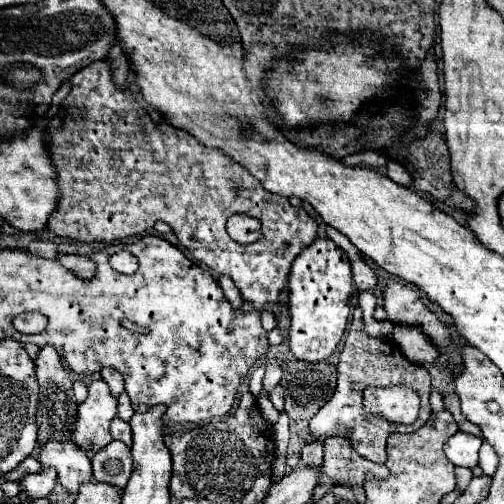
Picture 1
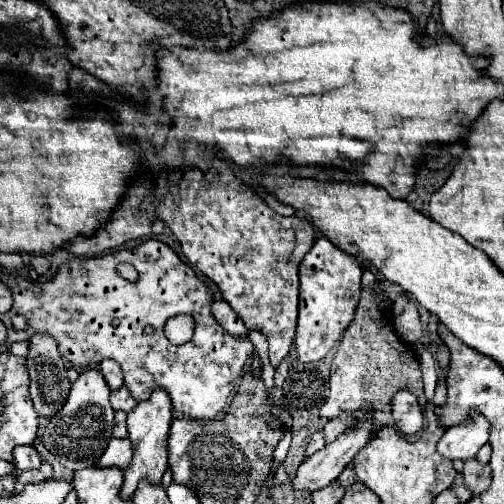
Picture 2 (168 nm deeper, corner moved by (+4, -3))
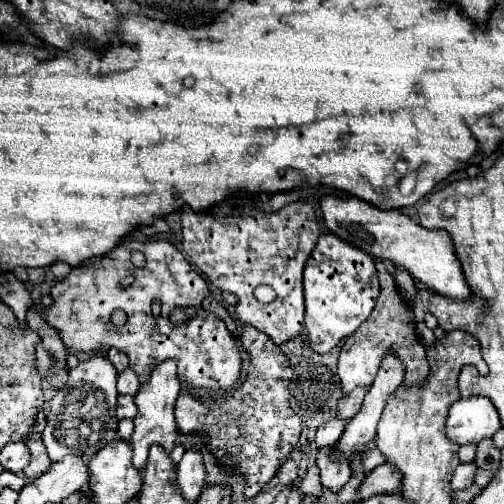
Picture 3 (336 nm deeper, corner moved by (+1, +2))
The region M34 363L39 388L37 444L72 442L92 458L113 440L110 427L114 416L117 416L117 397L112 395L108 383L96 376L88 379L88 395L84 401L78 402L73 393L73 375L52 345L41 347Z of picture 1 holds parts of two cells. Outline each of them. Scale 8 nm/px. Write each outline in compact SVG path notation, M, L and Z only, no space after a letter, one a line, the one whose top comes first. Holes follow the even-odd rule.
M46 344L45 347L41 347L34 363L39 388L37 444L43 444L47 441L69 442L73 433L73 426L76 424L79 405L73 393L73 375L52 345Z
M101 377L88 379L88 395L79 402L76 424L69 439L92 458L113 440L110 427L117 416L117 397Z

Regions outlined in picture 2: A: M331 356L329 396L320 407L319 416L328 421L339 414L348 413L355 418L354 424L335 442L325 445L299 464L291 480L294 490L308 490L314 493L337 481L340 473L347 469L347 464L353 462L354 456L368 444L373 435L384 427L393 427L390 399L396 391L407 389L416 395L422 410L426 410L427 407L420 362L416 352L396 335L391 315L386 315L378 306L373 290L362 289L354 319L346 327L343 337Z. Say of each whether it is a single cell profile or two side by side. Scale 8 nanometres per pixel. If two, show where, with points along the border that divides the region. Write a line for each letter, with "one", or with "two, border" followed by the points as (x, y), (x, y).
A: two, border (355, 419), (368, 414), (371, 417), (370, 433), (372, 435)

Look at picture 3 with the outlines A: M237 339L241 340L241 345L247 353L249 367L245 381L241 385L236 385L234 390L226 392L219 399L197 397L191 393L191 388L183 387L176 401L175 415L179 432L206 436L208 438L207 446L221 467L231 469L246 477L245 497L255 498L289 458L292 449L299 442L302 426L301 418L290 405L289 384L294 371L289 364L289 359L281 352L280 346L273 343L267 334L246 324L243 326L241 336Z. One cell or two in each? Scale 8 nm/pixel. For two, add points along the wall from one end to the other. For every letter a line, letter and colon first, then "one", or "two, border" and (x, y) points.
A: one

